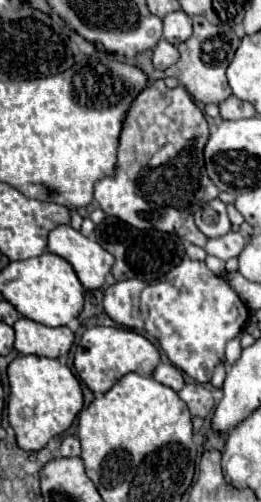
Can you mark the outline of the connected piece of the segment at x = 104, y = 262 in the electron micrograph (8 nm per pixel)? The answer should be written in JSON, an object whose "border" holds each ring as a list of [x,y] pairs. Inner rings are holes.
{"border":[[[56,226],[48,234],[48,252],[68,260],[88,290],[100,288],[104,284],[104,276],[114,264],[114,256],[110,256],[110,252],[72,226]]]}

